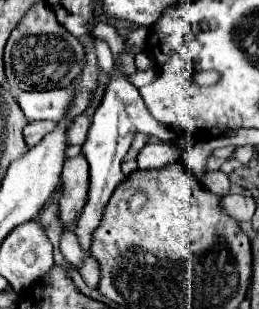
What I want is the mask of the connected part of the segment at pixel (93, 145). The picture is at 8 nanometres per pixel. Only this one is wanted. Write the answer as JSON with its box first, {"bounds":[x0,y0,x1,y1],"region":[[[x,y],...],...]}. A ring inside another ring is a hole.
{"bounds":[75,61,175,251],"region":[[[115,61],[115,67],[113,67],[111,77],[109,77],[109,85],[107,85],[107,89],[103,93],[103,99],[101,99],[95,115],[93,115],[87,139],[81,145],[81,153],[85,155],[87,163],[91,167],[91,183],[89,183],[89,199],[87,199],[87,205],[85,205],[79,221],[77,221],[75,235],[79,237],[81,245],[87,251],[91,247],[91,233],[95,231],[97,223],[101,221],[101,211],[103,211],[105,203],[109,201],[109,195],[113,193],[117,183],[121,183],[125,179],[125,175],[121,171],[121,161],[123,161],[125,153],[129,151],[135,133],[147,133],[147,135],[153,135],[153,137],[157,137],[161,141],[173,141],[175,139],[175,131],[169,131],[169,127],[157,123],[149,115],[137,87],[123,73],[119,61]]]}

